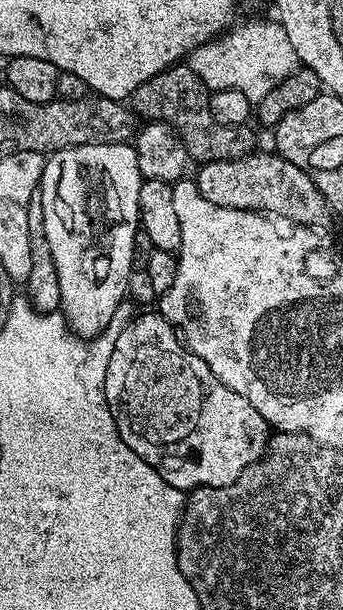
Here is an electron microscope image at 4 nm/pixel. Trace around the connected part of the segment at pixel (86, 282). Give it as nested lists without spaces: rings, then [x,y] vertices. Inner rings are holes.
[[[93,143],[92,145],[76,145],[66,147],[62,151],[53,152],[47,158],[46,168],[42,174],[40,194],[44,205],[44,233],[48,236],[48,249],[52,249],[52,261],[56,261],[56,281],[60,281],[60,311],[65,315],[66,323],[74,334],[81,339],[92,339],[100,334],[112,321],[112,313],[124,302],[130,285],[130,272],[135,270],[134,238],[140,230],[138,206],[140,205],[140,185],[142,184],[140,165],[136,161],[136,153],[130,143]]]

